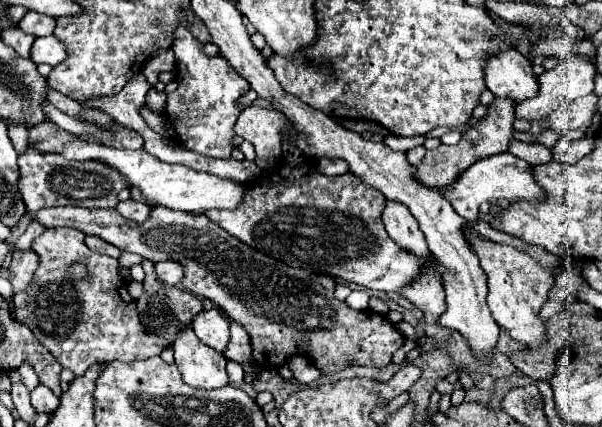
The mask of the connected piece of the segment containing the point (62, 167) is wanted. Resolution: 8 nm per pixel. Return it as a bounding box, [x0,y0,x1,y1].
[19,150,125,212]

